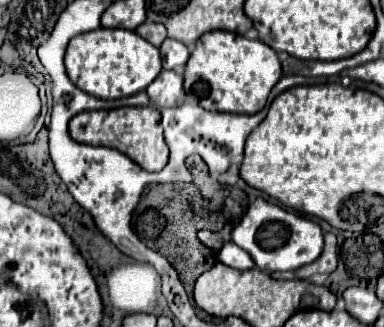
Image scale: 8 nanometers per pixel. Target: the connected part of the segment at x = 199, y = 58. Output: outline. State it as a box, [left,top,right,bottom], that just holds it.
[184,31,282,113]

